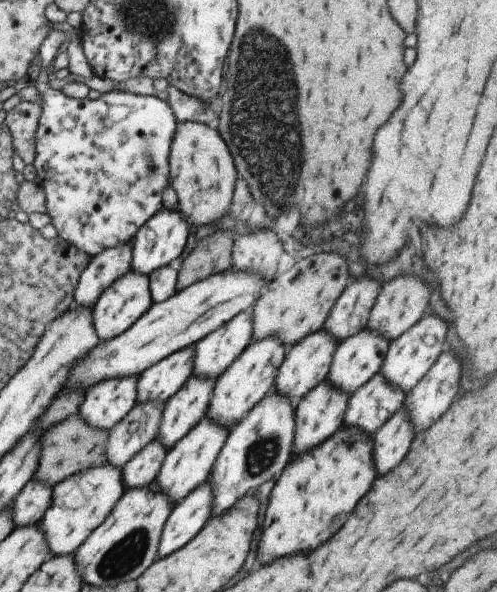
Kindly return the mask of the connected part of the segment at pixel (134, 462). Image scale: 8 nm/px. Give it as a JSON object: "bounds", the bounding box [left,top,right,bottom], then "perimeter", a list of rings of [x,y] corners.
{"bounds":[121,438,167,491],"perimeter":[[[154,438],[145,444],[128,462],[121,466],[122,482],[125,491],[147,486],[155,480],[167,448]]]}

